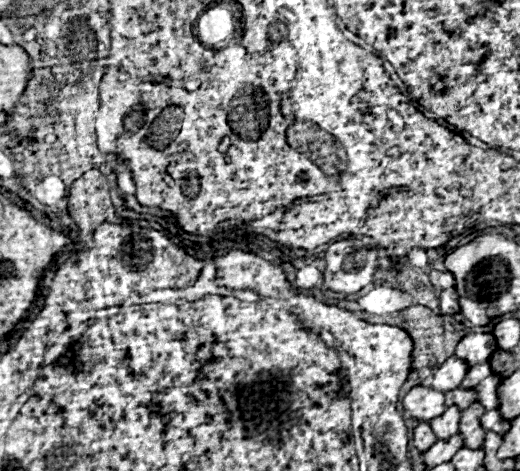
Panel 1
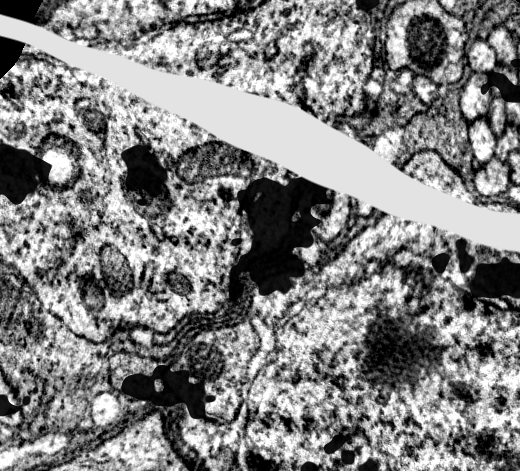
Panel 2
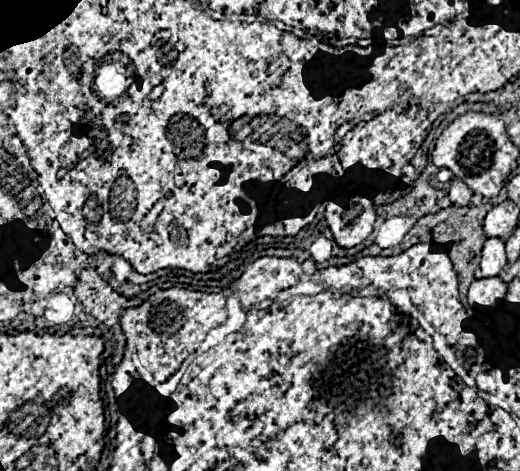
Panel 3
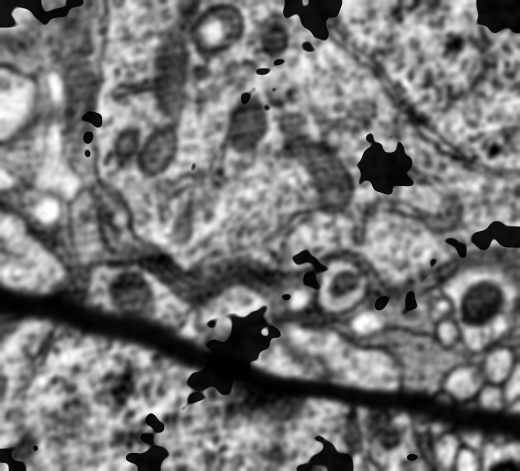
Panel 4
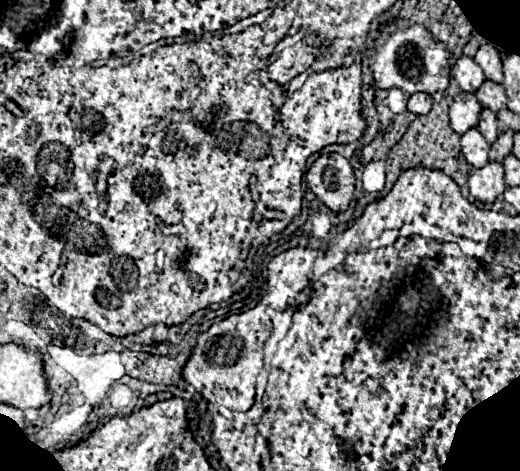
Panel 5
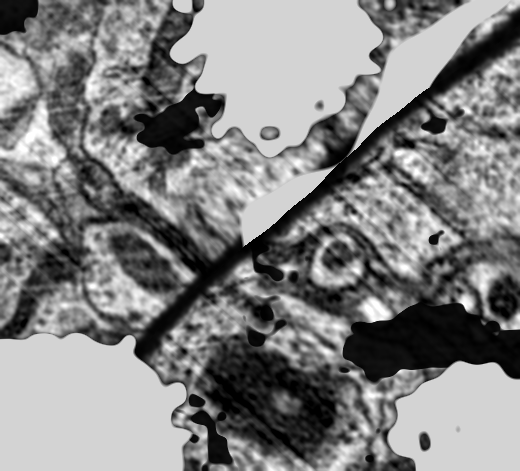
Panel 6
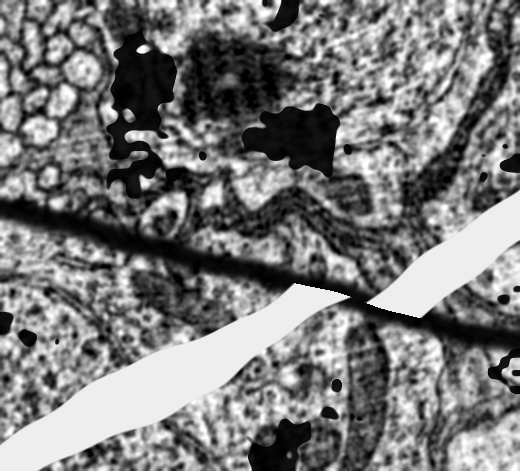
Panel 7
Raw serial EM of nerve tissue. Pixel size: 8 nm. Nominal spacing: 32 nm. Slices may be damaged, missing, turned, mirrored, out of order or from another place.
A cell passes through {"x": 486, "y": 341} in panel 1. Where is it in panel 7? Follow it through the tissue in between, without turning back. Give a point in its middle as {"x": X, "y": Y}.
{"x": 37, "y": 129}

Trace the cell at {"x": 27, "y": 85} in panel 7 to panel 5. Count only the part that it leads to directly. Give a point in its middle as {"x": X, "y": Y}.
{"x": 508, "y": 119}

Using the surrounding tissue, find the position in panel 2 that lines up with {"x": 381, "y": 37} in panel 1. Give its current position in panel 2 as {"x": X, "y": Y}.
{"x": 161, "y": 12}

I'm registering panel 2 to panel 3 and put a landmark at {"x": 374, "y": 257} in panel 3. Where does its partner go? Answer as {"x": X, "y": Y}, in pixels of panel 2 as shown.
{"x": 363, "y": 234}

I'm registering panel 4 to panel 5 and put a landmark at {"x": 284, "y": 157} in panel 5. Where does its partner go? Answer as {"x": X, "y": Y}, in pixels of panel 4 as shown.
{"x": 337, "y": 231}

